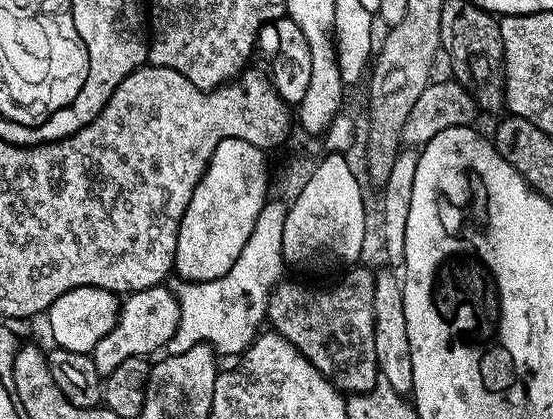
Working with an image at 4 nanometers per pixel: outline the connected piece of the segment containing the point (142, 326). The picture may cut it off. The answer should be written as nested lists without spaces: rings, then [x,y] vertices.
[[[165,284],[154,285],[139,293],[131,293],[121,302],[118,310],[118,322],[100,343],[96,343],[92,354],[96,363],[96,371],[100,374],[108,374],[116,371],[119,363],[124,359],[133,357],[146,357],[161,350],[176,335],[176,327],[180,323],[180,307],[178,298],[167,288]]]

